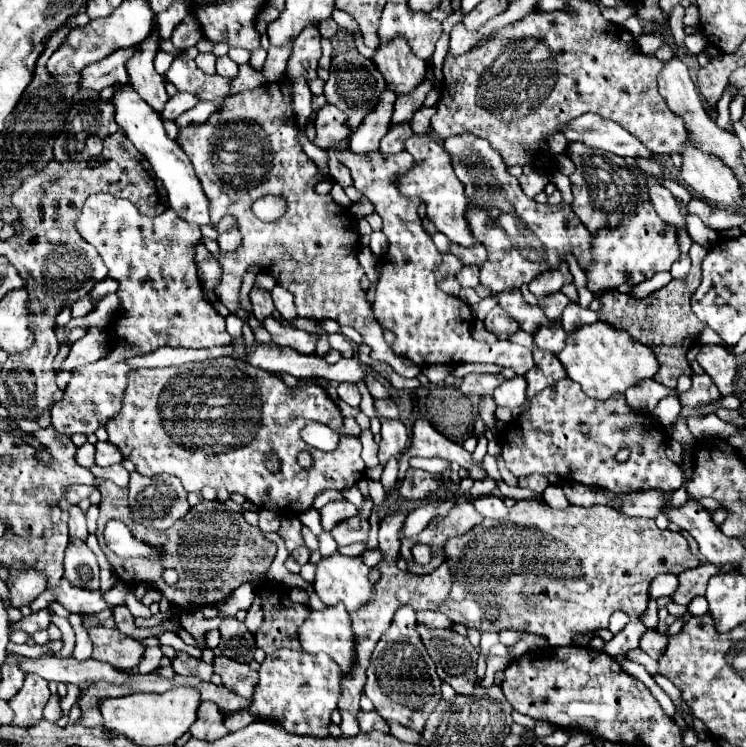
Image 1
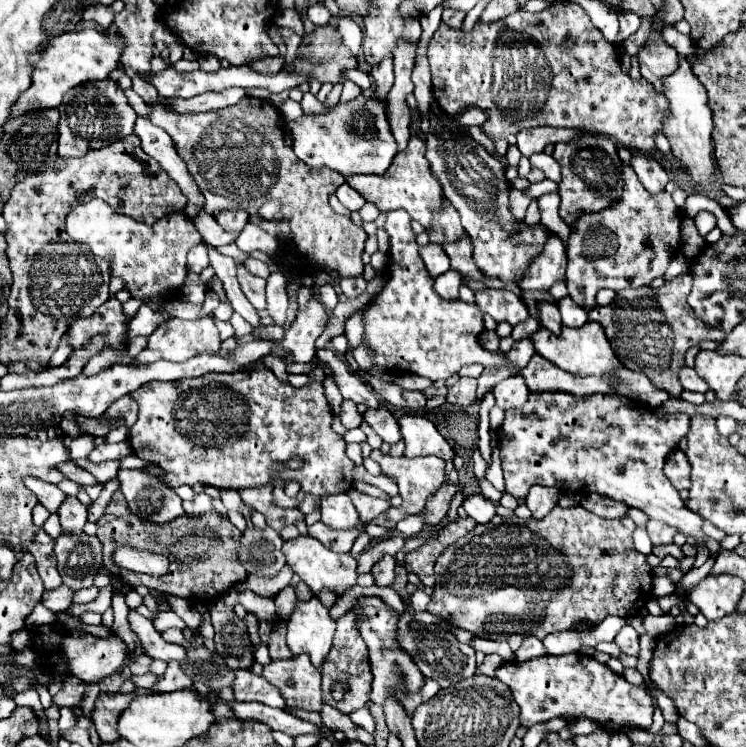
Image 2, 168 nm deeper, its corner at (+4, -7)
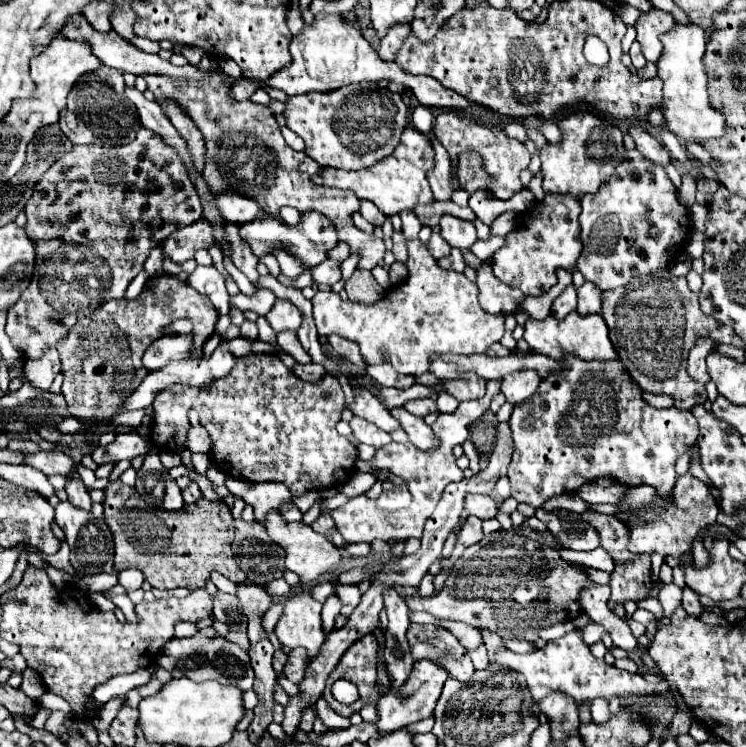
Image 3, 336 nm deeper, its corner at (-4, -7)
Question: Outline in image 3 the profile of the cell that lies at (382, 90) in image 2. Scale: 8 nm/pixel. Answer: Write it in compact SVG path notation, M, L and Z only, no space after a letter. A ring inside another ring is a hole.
M396 25L396 27L392 27L392 29L384 35L384 39L380 41L378 55L380 55L384 61L394 61L396 51L400 49L402 41L408 37L410 31L412 31L410 25Z

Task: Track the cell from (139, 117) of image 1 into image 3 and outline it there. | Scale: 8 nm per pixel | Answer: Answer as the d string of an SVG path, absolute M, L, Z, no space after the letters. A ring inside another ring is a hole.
M316 211L302 213L300 221L296 225L288 225L278 217L260 217L256 221L242 225L240 235L252 245L252 251L256 257L262 257L262 255L268 255L268 253L280 249L280 251L286 251L288 255L292 255L294 259L302 261L308 267L314 267L314 265L326 261L328 251L338 245L336 227L332 225L332 221L328 221L328 217L324 217L322 213L316 213Z

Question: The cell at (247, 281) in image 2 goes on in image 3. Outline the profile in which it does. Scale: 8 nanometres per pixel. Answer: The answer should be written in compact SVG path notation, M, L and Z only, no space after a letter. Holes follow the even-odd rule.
M226 223L226 241L230 243L230 257L232 263L252 281L256 283L256 279L260 277L256 271L256 263L258 257L252 253L250 245L240 237L240 225L238 223Z

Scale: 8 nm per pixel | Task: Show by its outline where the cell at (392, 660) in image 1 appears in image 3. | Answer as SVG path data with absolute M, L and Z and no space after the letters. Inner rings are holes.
M332 579L332 583L334 583L334 595L342 601L342 611L340 613L344 617L348 617L352 613L352 609L356 609L356 605L360 603L362 593L358 591L356 585L342 585L342 583L338 583L338 579Z

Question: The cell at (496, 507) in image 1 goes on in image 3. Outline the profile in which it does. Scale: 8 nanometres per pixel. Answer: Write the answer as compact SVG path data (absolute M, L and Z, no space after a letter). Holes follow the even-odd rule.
M468 495L464 501L466 515L474 515L478 519L494 519L498 513L498 505L488 495Z

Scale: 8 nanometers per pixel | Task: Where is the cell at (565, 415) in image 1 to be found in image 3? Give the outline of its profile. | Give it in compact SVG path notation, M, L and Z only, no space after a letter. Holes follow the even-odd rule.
M568 357L568 361L560 361L560 365L570 365L568 371L564 373L552 373L552 377L546 377L540 381L536 393L514 407L512 411L512 417L510 417L510 427L512 427L512 435L514 435L514 455L512 455L512 461L508 465L508 479L510 479L510 485L512 485L512 497L518 501L518 503L526 503L534 509L538 509L546 499L554 497L554 495L562 495L562 493L576 493L584 483L592 481L592 479L598 479L598 477L614 477L614 479L620 479L626 487L632 487L632 485L652 485L662 497L668 497L672 487L674 487L674 481L676 481L676 471L674 471L674 461L684 455L688 451L688 447L692 443L696 443L696 437L698 437L698 425L696 425L696 419L690 411L680 411L680 409L656 409L652 405L648 405L644 399L642 399L642 389L630 379L628 371L624 369L624 363L620 359L616 361L576 361L576 357ZM570 413L578 413L576 417L578 419L568 419Z

